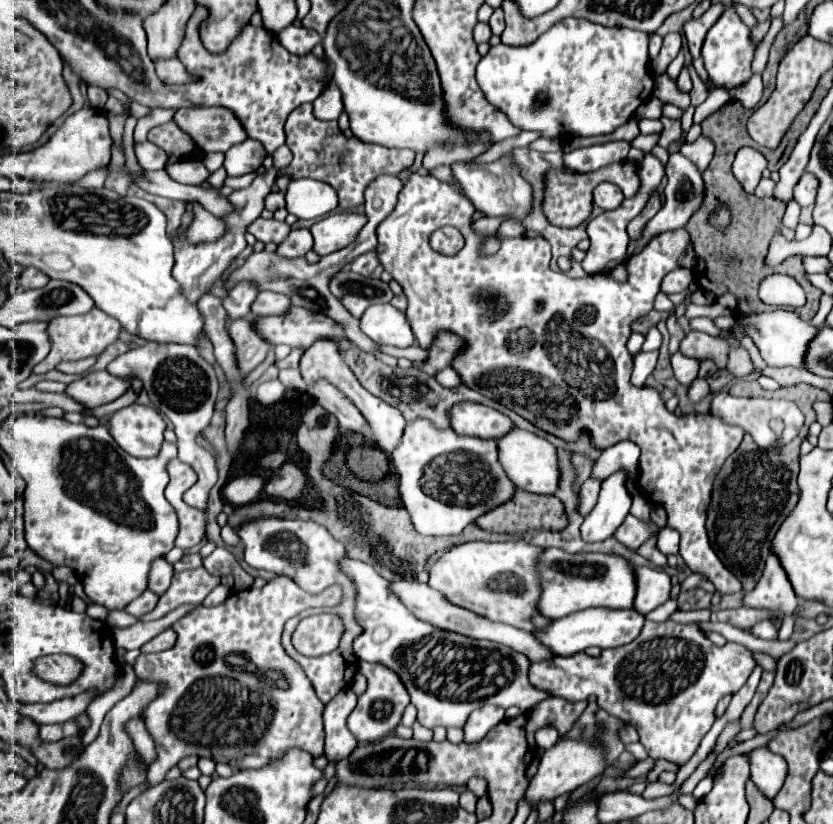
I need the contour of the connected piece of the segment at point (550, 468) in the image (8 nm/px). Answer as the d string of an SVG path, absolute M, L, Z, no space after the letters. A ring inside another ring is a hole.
M514 425L512 431L498 441L498 453L504 471L516 483L518 489L528 493L538 493L538 495L554 495L558 491L558 483L560 483L558 453L556 447L544 437L538 437Z

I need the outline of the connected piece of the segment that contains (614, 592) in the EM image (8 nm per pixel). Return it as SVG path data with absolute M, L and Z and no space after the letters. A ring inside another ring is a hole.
M546 549L540 563L542 597L538 611L548 619L566 617L588 607L626 609L634 607L636 571L634 565L616 553L566 553L562 549Z

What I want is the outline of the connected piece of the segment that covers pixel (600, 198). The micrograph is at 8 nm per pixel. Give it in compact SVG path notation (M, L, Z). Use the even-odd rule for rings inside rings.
M602 183L594 189L594 203L606 211L610 209L616 209L620 203L624 201L624 195L622 191L618 189L618 185L612 185L612 183Z

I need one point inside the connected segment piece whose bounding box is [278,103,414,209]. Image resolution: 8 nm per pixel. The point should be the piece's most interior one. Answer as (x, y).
(321, 151)

